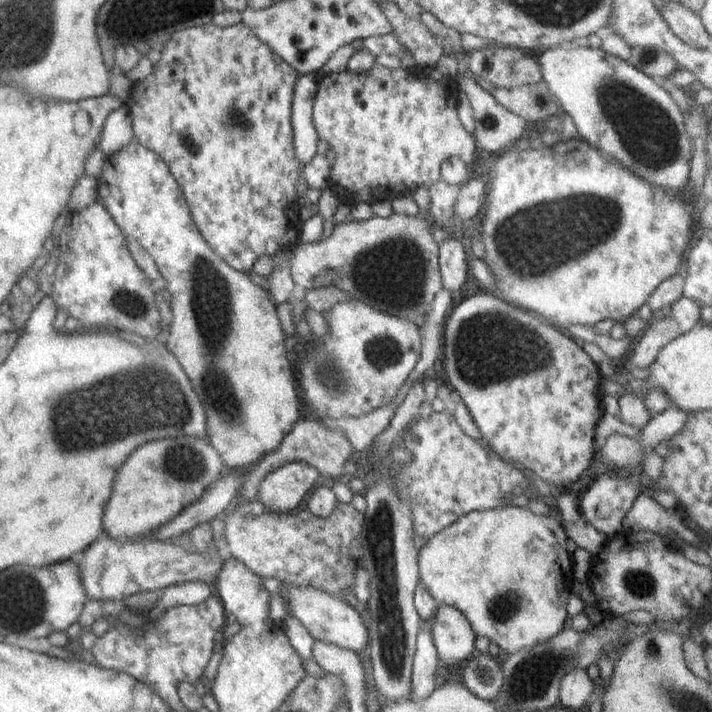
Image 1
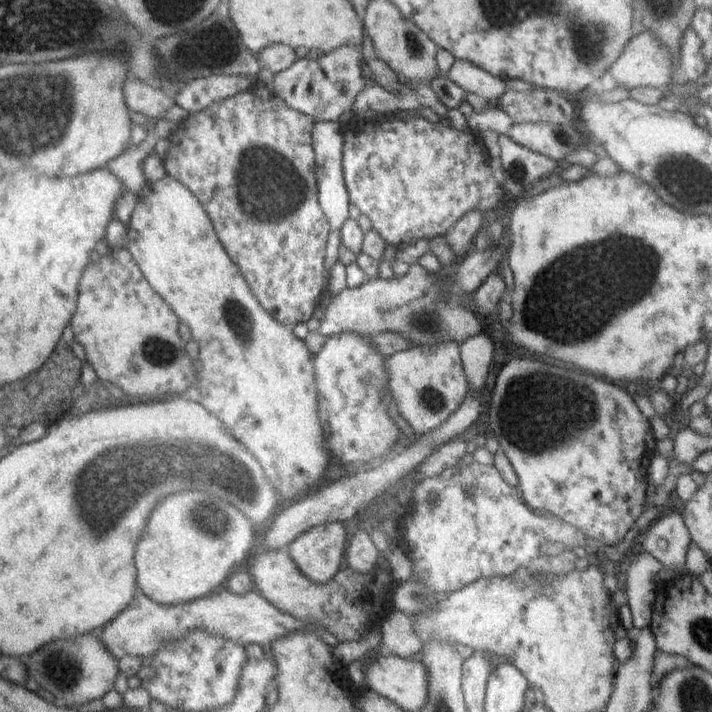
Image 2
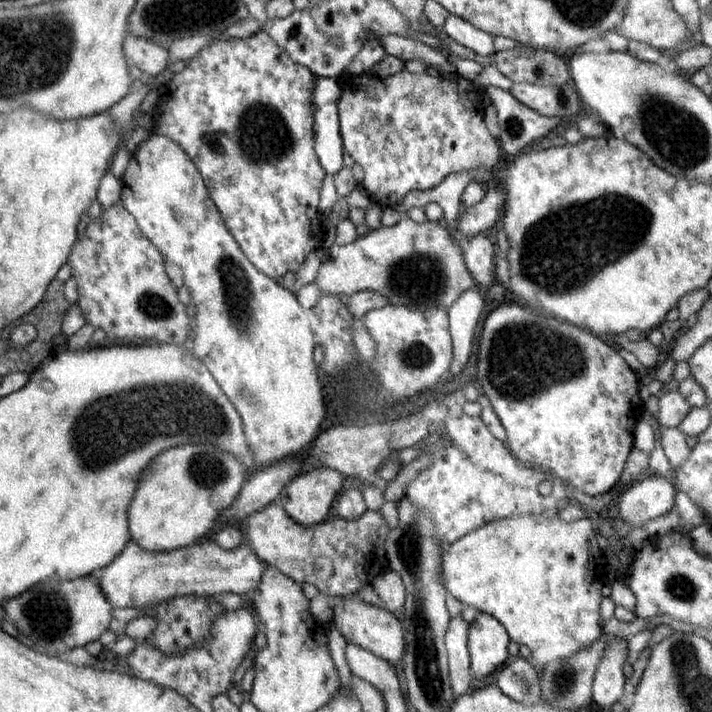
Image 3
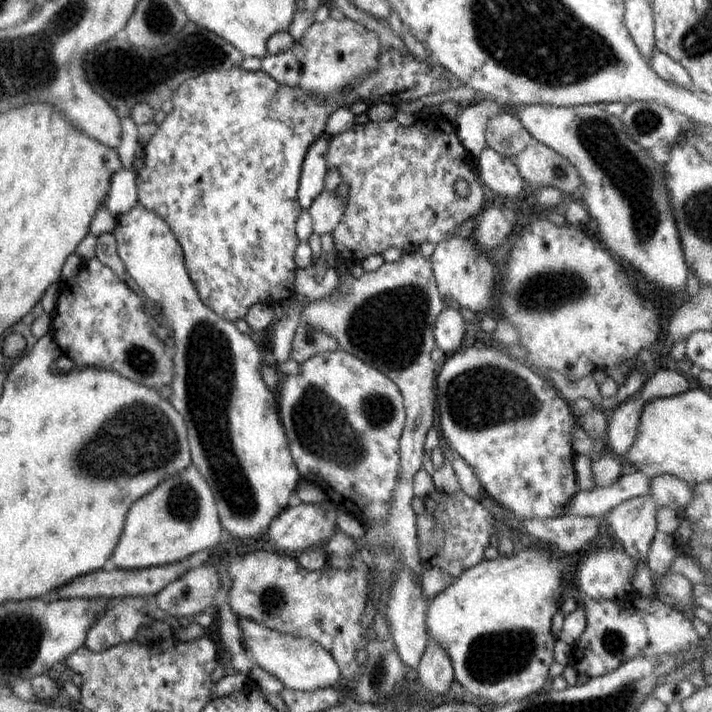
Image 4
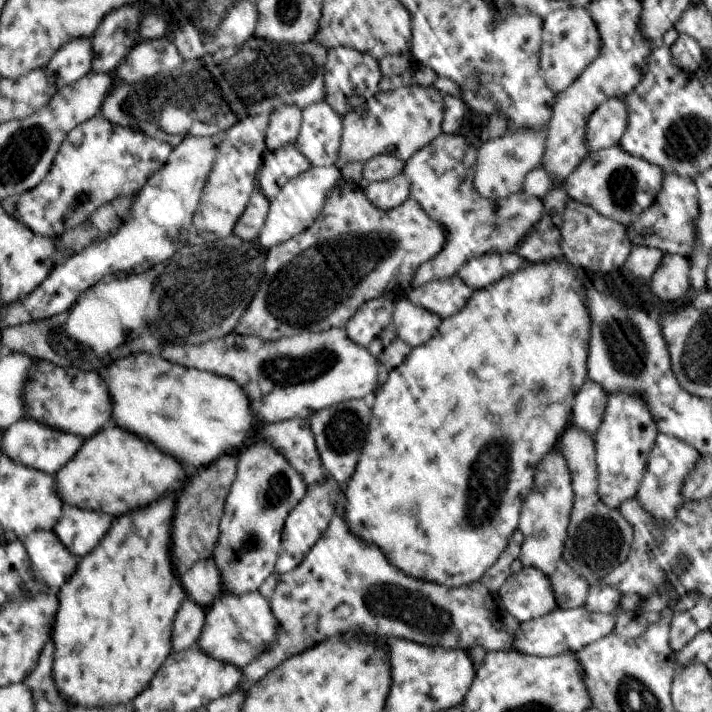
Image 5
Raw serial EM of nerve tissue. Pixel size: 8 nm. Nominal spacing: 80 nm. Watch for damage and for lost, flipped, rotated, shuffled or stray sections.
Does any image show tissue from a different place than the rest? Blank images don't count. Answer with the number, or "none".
5

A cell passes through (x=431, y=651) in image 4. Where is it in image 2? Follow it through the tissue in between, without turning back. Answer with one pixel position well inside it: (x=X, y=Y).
(x=505, y=692)

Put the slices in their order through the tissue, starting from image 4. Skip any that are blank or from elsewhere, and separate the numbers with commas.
4, 1, 3, 2

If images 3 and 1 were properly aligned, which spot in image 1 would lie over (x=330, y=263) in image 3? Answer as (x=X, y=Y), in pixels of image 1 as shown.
(x=301, y=257)

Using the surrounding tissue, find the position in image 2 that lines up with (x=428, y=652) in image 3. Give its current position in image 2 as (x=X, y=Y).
(x=442, y=699)

